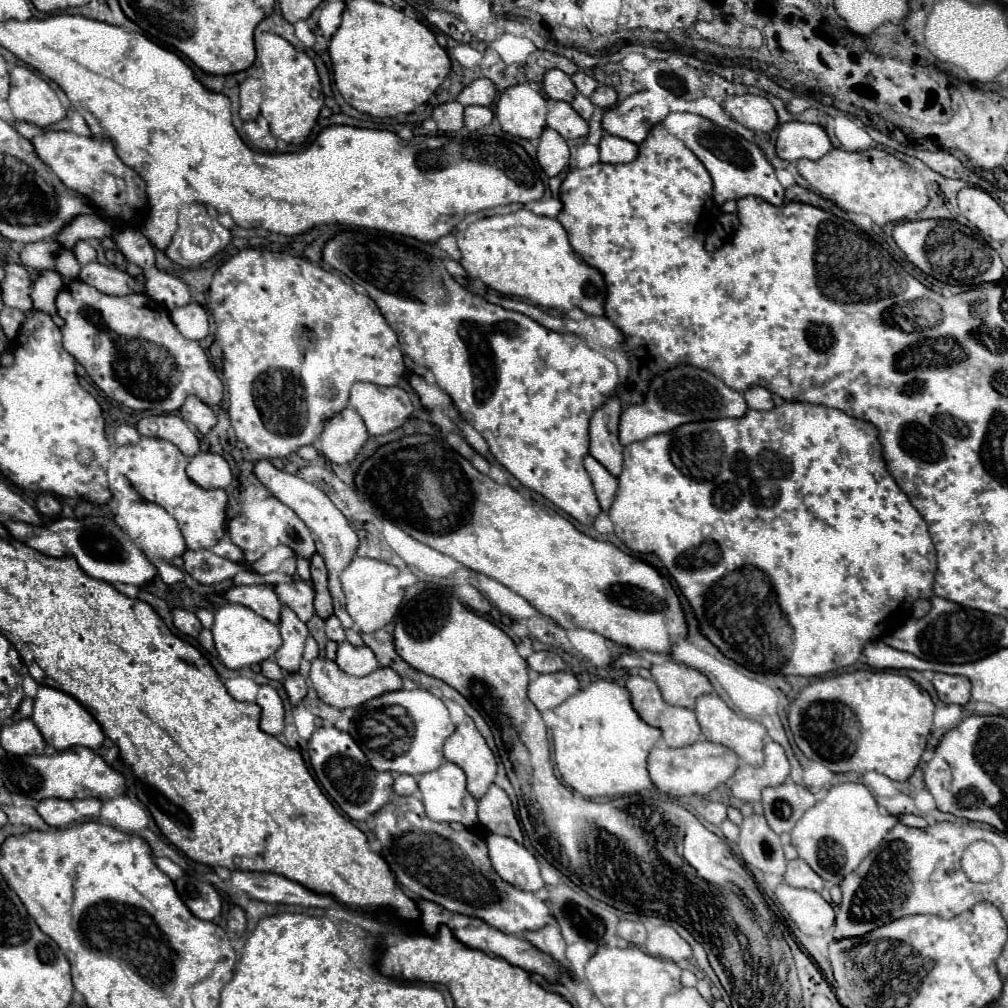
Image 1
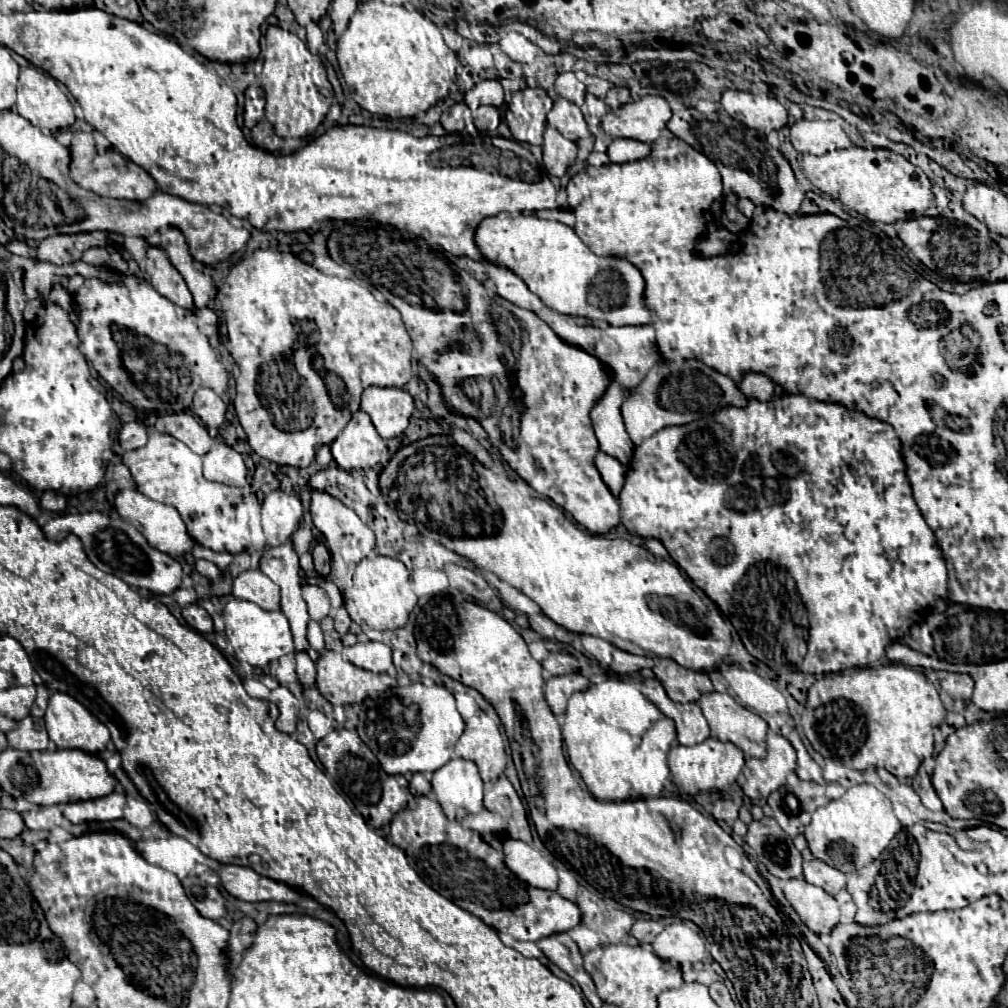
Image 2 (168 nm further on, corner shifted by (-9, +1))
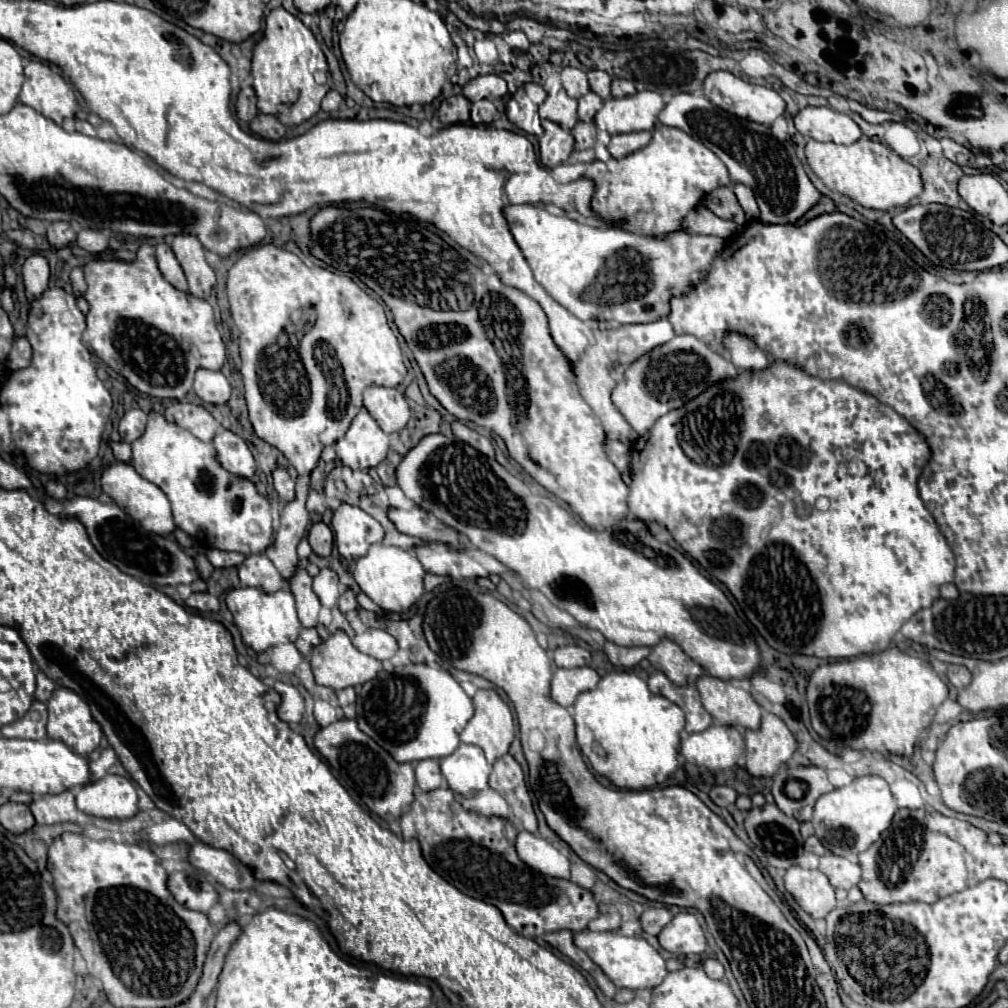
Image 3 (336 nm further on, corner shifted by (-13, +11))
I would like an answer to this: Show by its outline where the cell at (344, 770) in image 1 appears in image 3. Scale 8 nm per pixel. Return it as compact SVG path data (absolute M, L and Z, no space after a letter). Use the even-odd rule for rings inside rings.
M340 719L324 729L320 729L314 735L314 747L320 755L328 761L334 777L346 787L346 791L354 797L354 793L372 813L376 813L380 819L392 823L398 821L404 809L414 799L414 769L410 763L398 763L394 757L382 749L374 739L370 739L366 733L358 729L356 719ZM372 793L372 801L370 801Z

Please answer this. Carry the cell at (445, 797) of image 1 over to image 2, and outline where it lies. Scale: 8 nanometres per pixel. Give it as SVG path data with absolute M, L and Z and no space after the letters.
M454 757L433 772L430 782L450 821L462 821L466 815L476 815L484 809L484 781L472 761Z

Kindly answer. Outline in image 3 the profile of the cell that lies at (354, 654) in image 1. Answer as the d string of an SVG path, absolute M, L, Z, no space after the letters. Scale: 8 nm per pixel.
M366 629L364 633L356 635L352 639L354 647L378 661L384 661L384 659L392 659L394 653L398 651L398 643L396 639L386 633L384 629Z

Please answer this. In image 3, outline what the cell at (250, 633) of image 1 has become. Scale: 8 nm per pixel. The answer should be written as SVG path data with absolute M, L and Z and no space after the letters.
M240 587L232 589L226 595L226 605L230 613L234 615L234 623L242 633L242 639L246 645L250 645L254 651L266 651L274 645L296 641L302 625L296 615L296 601L294 595L288 589L280 589L276 593L266 593L258 587Z

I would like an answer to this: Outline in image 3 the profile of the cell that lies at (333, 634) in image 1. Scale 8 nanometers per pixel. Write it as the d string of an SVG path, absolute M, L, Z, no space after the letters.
M350 587L342 591L340 599L338 599L338 607L342 613L350 611L350 609L358 609L358 603L356 603L356 591L352 591Z

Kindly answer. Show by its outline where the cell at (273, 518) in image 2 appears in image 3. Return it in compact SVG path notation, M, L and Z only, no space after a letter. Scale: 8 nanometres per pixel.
M276 467L272 471L272 481L274 481L274 489L278 491L278 495L284 503L294 499L294 493L296 493L294 491L294 479L290 477L290 473L284 467Z

